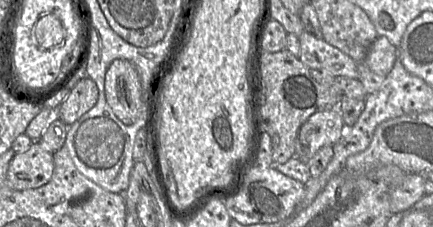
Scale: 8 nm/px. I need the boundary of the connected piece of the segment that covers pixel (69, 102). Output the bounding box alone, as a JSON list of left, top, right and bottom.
[56,77,98,125]

